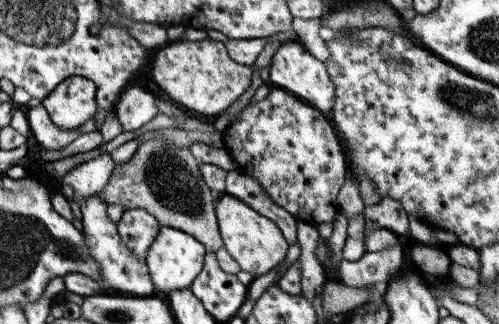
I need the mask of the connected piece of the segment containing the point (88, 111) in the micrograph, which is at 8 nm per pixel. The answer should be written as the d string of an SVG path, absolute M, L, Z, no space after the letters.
M74 76L64 79L41 104L58 128L78 130L100 110L96 93L96 84L90 79Z

